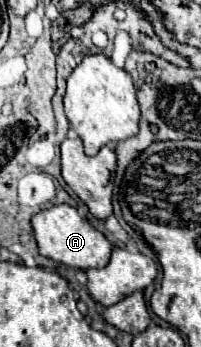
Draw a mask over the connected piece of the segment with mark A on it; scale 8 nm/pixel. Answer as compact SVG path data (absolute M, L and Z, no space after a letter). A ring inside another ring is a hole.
M54 205L50 209L38 211L32 217L32 229L38 241L40 255L50 257L58 263L76 269L92 269L92 267L106 267L110 261L112 253L110 241L100 231L96 231L86 219L82 219L70 205Z

